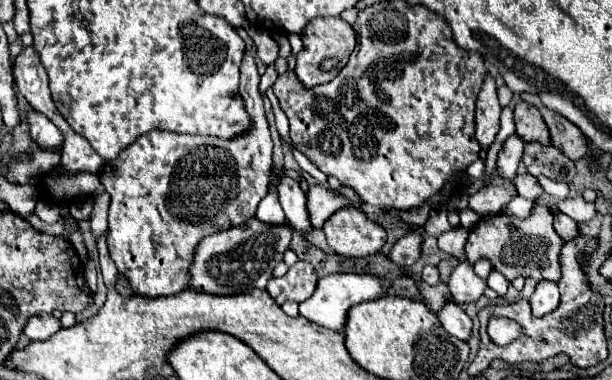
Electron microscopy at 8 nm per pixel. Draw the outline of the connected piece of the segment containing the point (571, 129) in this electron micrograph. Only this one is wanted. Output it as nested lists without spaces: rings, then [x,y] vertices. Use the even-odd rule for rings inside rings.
[[[523,93],[521,97],[541,111],[541,115],[543,115],[549,131],[551,131],[551,143],[557,149],[563,149],[563,153],[567,153],[567,157],[571,157],[571,161],[581,159],[589,151],[587,139],[585,139],[585,135],[581,133],[581,129],[577,125],[573,125],[571,121],[567,121],[563,115],[547,109],[537,95]]]

